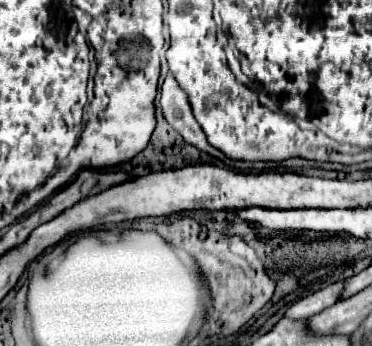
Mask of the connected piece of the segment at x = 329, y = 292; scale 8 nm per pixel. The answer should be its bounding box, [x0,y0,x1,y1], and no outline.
[284,282,342,320]

